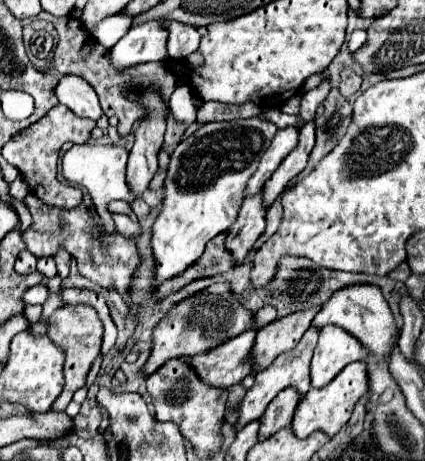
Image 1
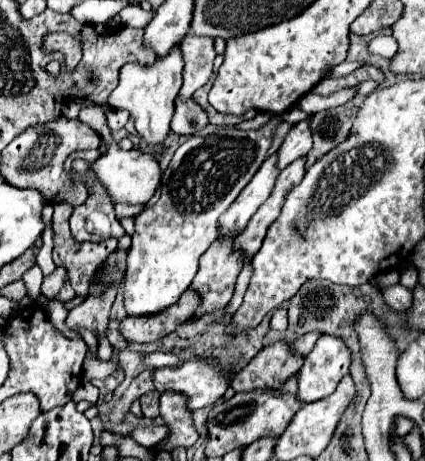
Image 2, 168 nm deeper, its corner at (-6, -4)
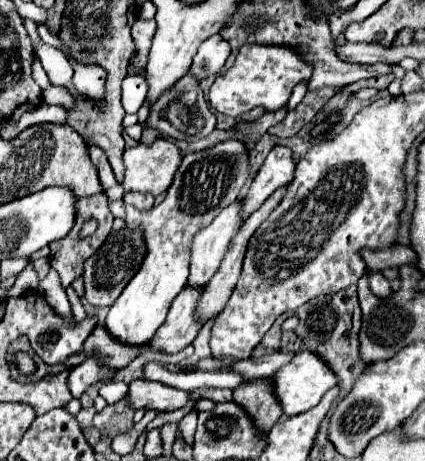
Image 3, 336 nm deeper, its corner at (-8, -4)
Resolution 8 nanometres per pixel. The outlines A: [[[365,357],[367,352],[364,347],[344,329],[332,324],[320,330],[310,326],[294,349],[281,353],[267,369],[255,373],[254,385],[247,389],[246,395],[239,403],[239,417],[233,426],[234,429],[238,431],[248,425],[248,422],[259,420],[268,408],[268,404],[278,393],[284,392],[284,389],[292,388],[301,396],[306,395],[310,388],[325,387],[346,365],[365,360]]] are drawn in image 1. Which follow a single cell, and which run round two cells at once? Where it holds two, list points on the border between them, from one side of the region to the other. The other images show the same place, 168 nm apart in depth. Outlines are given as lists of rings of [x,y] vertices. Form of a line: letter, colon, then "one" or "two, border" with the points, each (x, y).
A: two, border (319, 330), (309, 362), (308, 375), (311, 387)

